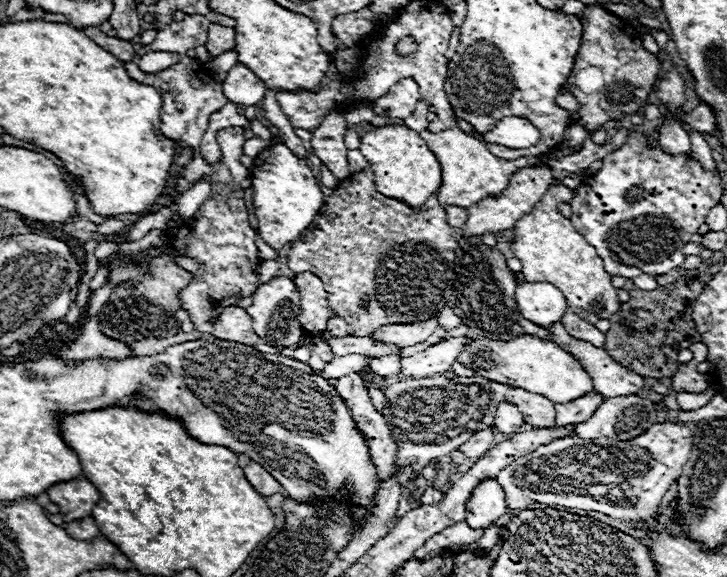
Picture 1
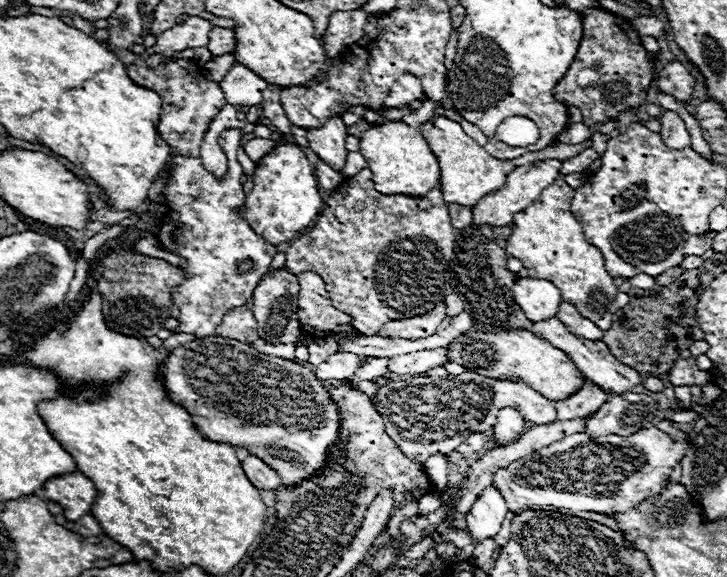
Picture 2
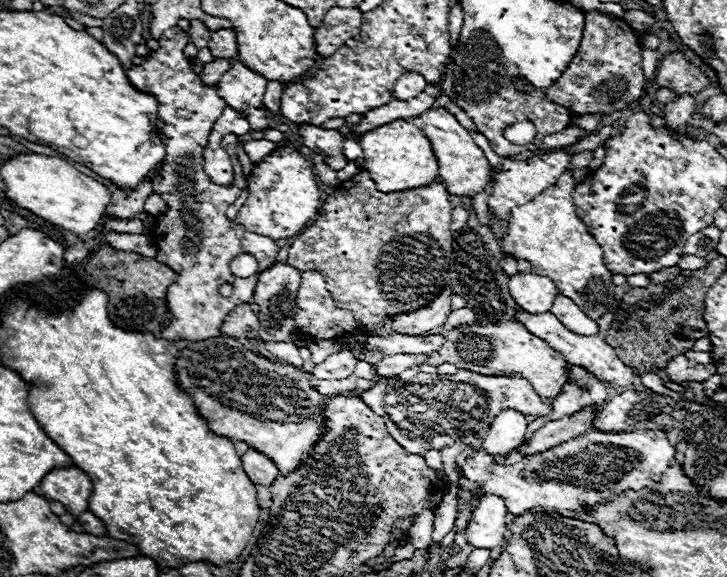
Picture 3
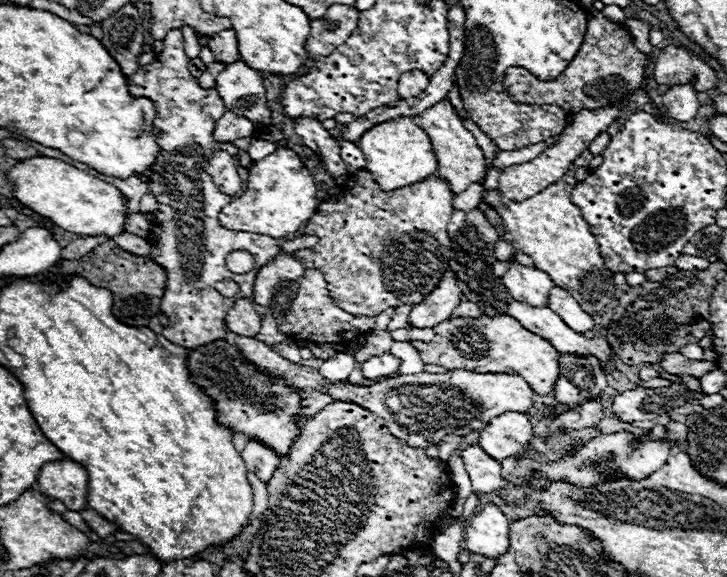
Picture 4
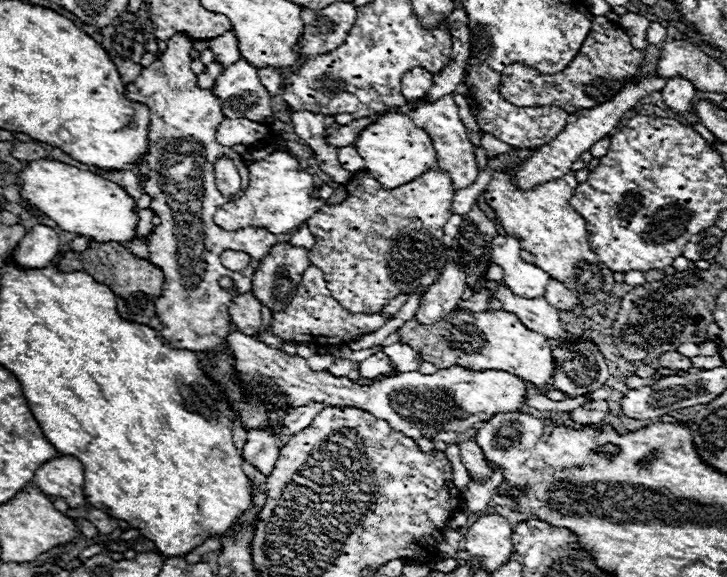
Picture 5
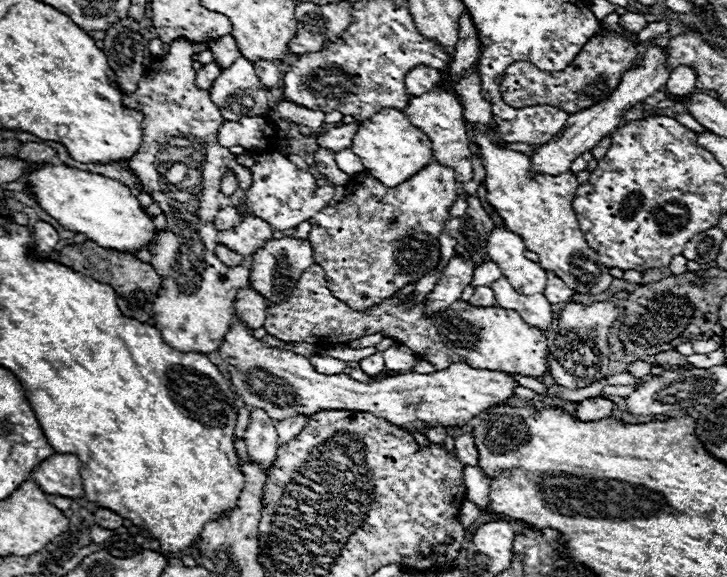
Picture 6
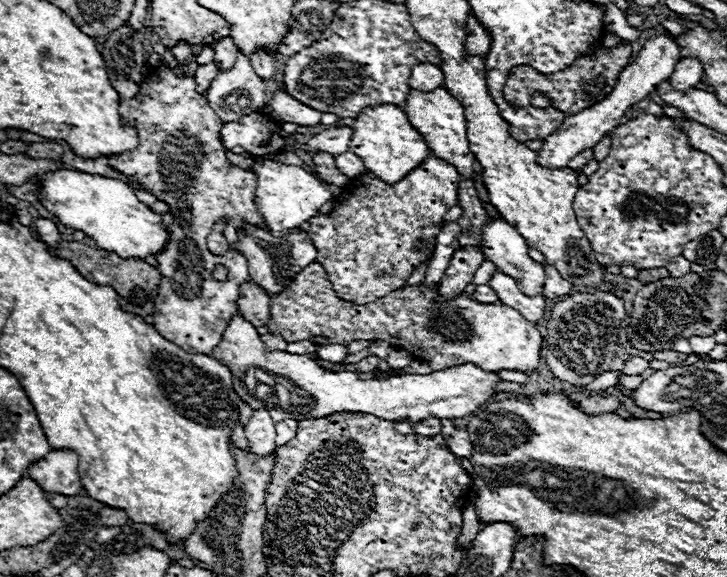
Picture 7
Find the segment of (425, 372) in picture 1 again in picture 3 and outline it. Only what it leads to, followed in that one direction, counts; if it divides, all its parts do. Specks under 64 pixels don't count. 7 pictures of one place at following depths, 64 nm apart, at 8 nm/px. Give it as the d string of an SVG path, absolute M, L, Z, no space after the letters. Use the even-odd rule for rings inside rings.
M394 354L394 356L384 356L382 360L376 360L376 362L372 364L372 368L376 370L376 376L390 378L390 376L398 376L398 374L402 374L408 366L422 364L424 360L426 360L426 356L424 356L424 354L418 354L418 356Z

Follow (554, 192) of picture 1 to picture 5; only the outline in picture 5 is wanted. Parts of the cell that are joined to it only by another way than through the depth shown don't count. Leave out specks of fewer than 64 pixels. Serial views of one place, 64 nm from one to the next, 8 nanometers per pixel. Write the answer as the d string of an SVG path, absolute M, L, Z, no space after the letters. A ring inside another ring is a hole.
M522 162L512 164L504 170L496 170L484 192L488 206L494 208L506 234L514 234L520 240L522 248L536 256L536 266L568 286L568 290L572 290L582 304L592 306L608 298L614 286L614 272L606 268L592 252L588 244L586 224L580 214L570 206L572 190L578 186L574 174L570 172L564 178L556 178L530 190L522 190L520 186L516 186L510 174L516 166L522 166Z

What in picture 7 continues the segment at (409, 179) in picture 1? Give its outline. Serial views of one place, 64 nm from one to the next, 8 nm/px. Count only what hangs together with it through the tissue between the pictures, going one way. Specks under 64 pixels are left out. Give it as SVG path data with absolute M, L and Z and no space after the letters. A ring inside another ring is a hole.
M366 106L352 126L350 150L362 158L364 166L384 182L398 182L410 170L418 168L422 160L428 158L430 148L426 146L422 134L410 126L406 114L398 106Z

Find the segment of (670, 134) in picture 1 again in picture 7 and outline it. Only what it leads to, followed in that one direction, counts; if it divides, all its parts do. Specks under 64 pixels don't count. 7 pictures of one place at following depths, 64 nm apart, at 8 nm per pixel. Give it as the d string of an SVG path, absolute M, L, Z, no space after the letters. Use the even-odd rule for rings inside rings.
M682 58L670 76L670 84L676 90L694 88L702 80L702 64L696 58Z

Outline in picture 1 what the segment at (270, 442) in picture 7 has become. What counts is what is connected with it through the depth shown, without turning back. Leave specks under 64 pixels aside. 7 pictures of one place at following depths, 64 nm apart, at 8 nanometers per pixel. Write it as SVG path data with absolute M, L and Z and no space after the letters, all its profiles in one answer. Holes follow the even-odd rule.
M250 460L248 466L244 468L244 474L246 474L248 482L254 486L254 490L260 492L262 496L282 494L280 482L276 482L276 478L272 478L272 474L268 474L268 470L264 470L264 466L260 466L258 462Z

